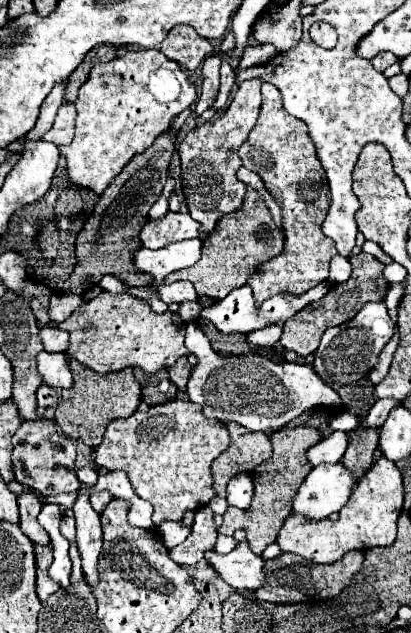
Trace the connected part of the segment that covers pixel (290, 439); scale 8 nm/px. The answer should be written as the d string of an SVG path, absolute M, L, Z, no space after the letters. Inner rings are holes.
M297 426L297 428L283 428L283 430L277 430L271 434L273 456L269 458L269 462L263 462L251 472L251 478L255 482L255 496L249 512L241 512L239 508L229 506L229 510L223 514L223 524L219 528L219 534L225 534L225 536L233 536L233 532L243 528L247 532L249 546L255 554L261 554L265 546L269 546L277 538L277 530L281 528L283 520L289 516L293 508L293 494L297 494L301 482L307 478L309 470L313 470L305 454L313 444L321 440L321 434L317 428Z

